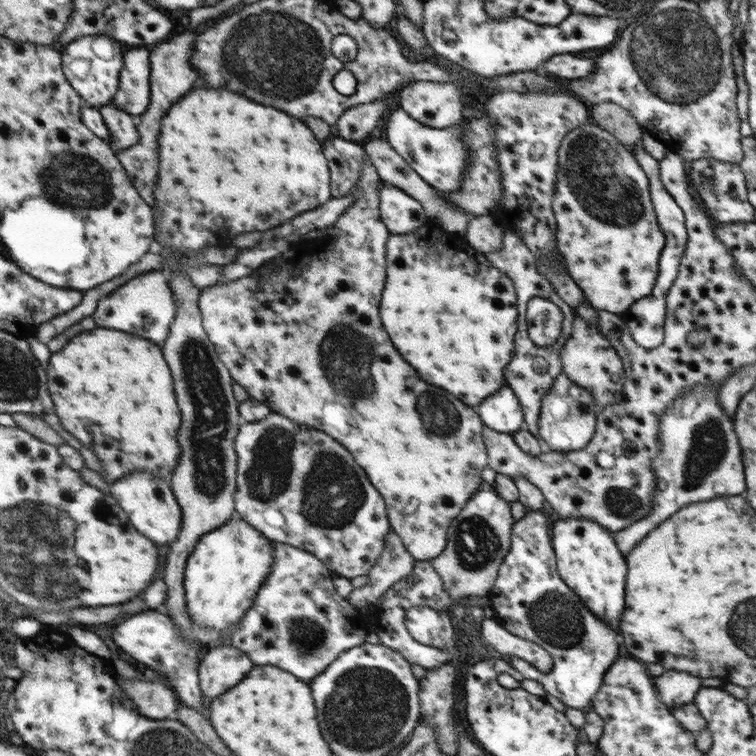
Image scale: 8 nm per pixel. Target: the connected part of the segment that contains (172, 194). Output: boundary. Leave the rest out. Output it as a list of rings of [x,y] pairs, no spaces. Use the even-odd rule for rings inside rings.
[[[202,88],[202,90],[194,90],[188,96],[184,96],[184,100],[176,102],[176,108],[172,108],[172,112],[168,112],[168,116],[164,116],[164,124],[159,130],[159,182],[155,184],[156,202],[155,208],[156,224],[154,225],[154,243],[158,247],[163,244],[165,248],[173,250],[173,252],[199,252],[200,248],[220,248],[221,246],[232,245],[238,234],[247,234],[254,230],[270,230],[274,226],[279,227],[284,222],[291,221],[306,211],[311,211],[316,207],[327,203],[331,197],[332,172],[330,166],[324,156],[324,141],[314,138],[312,130],[302,124],[300,120],[288,116],[286,112],[280,112],[276,108],[270,106],[262,106],[256,104],[244,96],[238,96],[234,92],[228,90],[214,90],[214,88]]]

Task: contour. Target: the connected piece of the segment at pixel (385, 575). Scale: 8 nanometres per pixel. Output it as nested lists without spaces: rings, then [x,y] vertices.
[[[390,531],[386,536],[386,546],[377,558],[376,564],[372,566],[367,574],[368,582],[361,587],[355,586],[354,590],[348,595],[347,600],[356,608],[361,610],[373,605],[395,582],[402,580],[406,576],[412,574],[414,563],[417,560],[406,551],[401,539],[394,531]]]

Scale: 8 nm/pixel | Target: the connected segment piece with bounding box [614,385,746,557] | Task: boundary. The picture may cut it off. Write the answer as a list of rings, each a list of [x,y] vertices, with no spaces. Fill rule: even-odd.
[[[718,385],[690,387],[680,398],[673,400],[672,408],[668,408],[664,416],[660,416],[662,450],[652,462],[652,470],[658,479],[652,510],[630,527],[614,532],[620,553],[625,557],[654,530],[654,526],[664,522],[684,504],[706,502],[716,496],[736,496],[746,490],[742,450],[734,432],[733,418],[720,406],[720,391]]]

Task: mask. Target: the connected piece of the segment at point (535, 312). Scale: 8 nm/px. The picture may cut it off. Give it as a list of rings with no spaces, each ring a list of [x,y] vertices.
[[[534,296],[526,304],[528,337],[536,345],[554,344],[560,336],[563,319],[561,308],[549,299]]]

